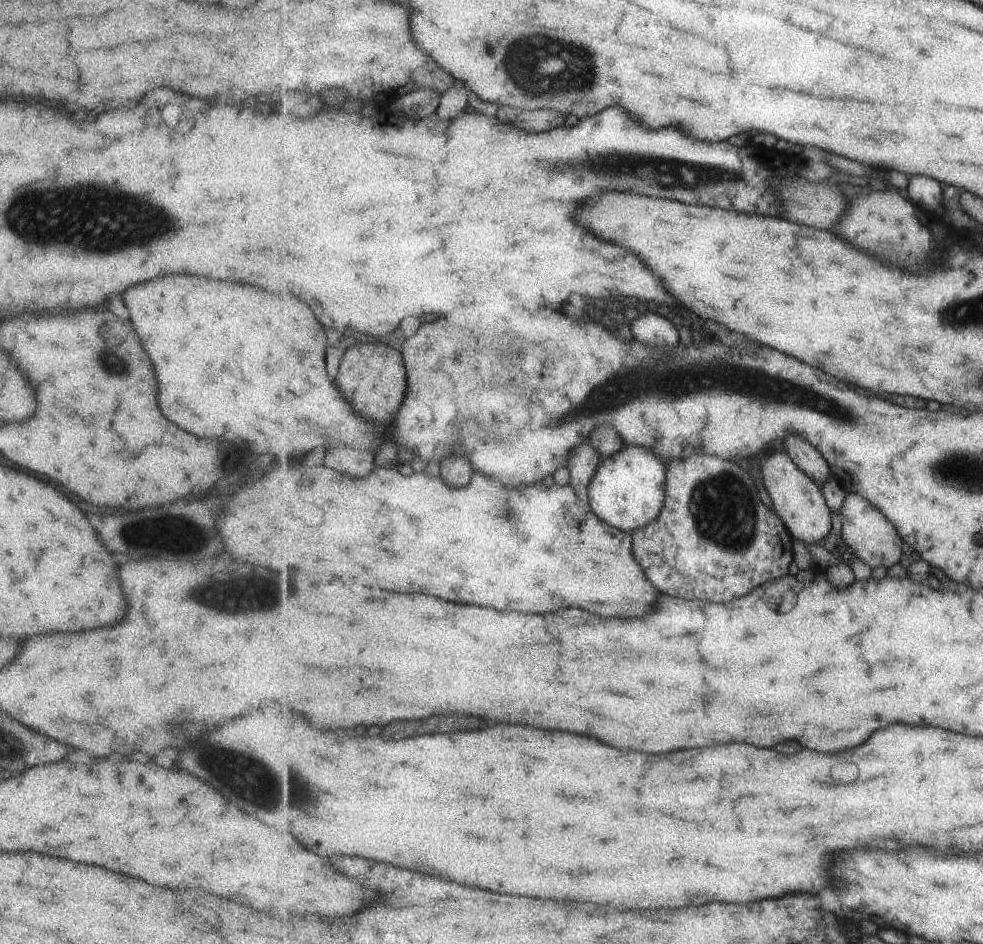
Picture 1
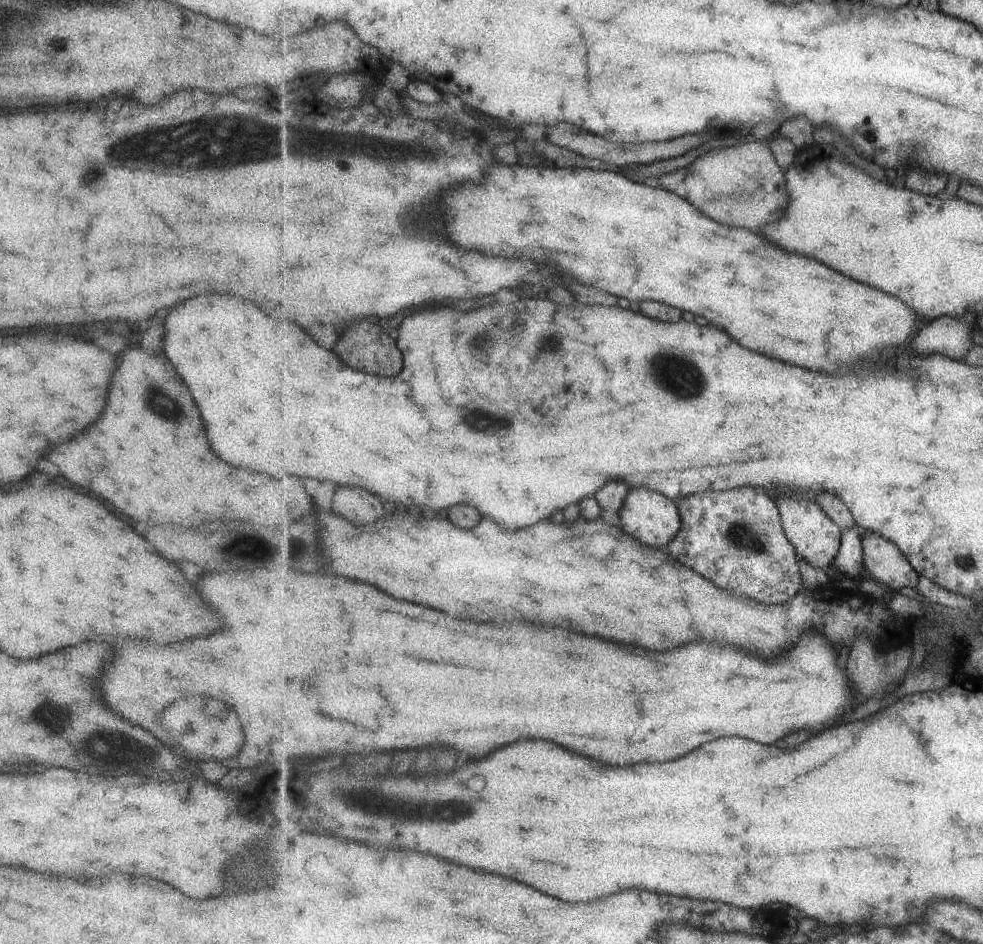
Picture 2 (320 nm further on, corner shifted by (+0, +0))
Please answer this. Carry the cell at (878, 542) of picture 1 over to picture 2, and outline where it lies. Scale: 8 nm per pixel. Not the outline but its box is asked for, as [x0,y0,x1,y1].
[862,530,921,591]

